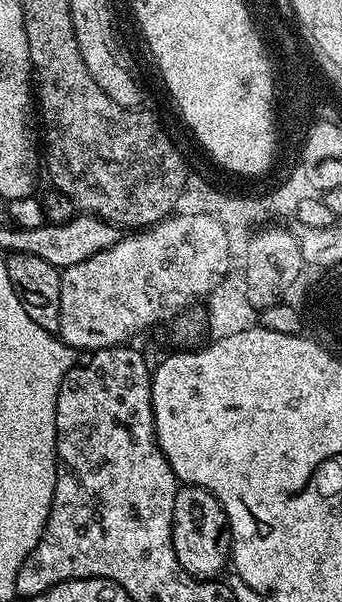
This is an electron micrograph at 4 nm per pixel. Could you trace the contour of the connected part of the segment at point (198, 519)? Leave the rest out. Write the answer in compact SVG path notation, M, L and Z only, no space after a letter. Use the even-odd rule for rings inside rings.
M180 484L173 499L173 519L171 520L171 542L175 548L181 567L191 577L199 581L209 581L218 578L223 568L228 568L231 556L231 530L227 527L227 516L223 505L208 489L196 485Z

